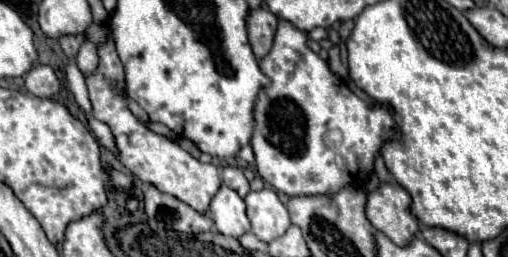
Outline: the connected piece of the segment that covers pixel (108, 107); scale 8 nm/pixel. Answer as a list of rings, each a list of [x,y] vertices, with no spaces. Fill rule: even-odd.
[[[106,30],[106,42],[98,46],[98,68],[86,76],[88,86],[88,98],[92,102],[92,114],[100,122],[104,122],[116,142],[116,158],[132,170],[132,174],[144,182],[154,184],[160,192],[172,194],[178,200],[186,202],[198,212],[206,212],[212,196],[218,192],[222,180],[218,176],[218,170],[214,164],[204,164],[190,156],[184,148],[180,148],[176,142],[168,140],[166,136],[160,136],[152,132],[146,124],[142,124],[128,108],[126,104],[126,80],[124,80],[124,66],[116,54],[114,40],[110,30]]]

